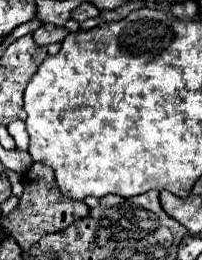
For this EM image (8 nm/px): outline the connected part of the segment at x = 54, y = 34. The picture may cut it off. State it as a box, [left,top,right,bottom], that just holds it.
[31,24,69,46]

